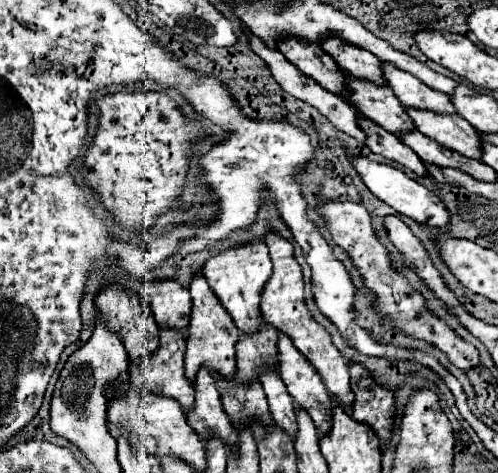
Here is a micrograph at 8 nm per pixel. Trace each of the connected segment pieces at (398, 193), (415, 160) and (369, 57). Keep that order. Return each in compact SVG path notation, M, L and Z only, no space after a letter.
M346 153L348 161L354 165L354 169L358 171L360 179L364 181L364 185L378 197L382 199L384 203L388 203L392 209L396 209L398 213L402 215L408 215L412 217L414 221L422 223L422 225L430 225L430 227L442 227L446 229L448 227L448 221L450 221L450 215L446 215L446 207L442 207L440 199L430 191L426 189L422 183L414 181L412 177L408 177L404 171L392 167L392 165L384 165L384 163L378 163L378 161L370 161L366 157L352 157L350 153Z
M358 115L356 123L364 131L364 135L366 135L366 147L372 153L382 155L382 157L386 157L390 161L396 161L396 163L412 169L416 175L426 175L426 171L424 171L426 167L420 161L420 157L410 147L406 147L396 135L390 135L388 131L382 131L382 127L374 125L364 115Z
M326 35L320 45L350 75L386 85L386 79L380 69L380 59L374 57L370 51L360 49L352 43L346 43L344 39L334 37L334 35Z

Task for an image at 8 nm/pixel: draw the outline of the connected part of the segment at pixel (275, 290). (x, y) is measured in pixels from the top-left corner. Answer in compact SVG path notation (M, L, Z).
M270 233L266 237L266 245L270 249L270 257L272 257L272 263L274 263L274 275L270 277L270 283L266 283L266 291L262 291L262 315L264 315L264 321L292 339L294 347L320 373L328 393L336 399L336 403L340 407L352 407L354 393L350 389L348 365L344 363L344 359L338 353L338 349L332 345L332 339L330 339L328 331L312 319L312 315L310 315L310 311L308 311L308 307L304 303L302 271L300 271L298 261L294 259L292 245L286 239L282 239L280 235L276 235L276 233Z

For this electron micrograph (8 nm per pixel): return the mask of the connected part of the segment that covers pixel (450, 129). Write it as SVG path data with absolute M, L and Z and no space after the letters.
M404 107L404 109L420 133L428 135L440 145L450 147L452 151L458 151L470 159L480 159L482 153L480 153L478 131L460 115L456 113L440 115L440 113L424 111L416 107Z

